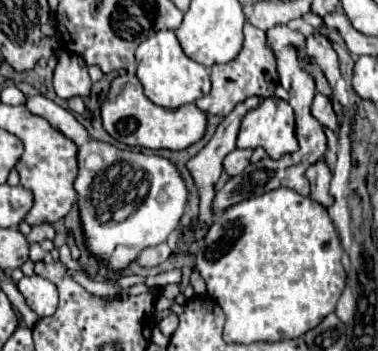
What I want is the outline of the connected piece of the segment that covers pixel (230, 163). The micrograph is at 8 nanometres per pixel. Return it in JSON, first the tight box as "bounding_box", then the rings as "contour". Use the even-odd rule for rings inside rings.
{"bounding_box":[224,148,252,176],"contour":[[[236,148],[236,150],[232,150],[226,158],[224,158],[224,172],[228,174],[228,176],[236,176],[236,174],[240,174],[248,164],[250,164],[250,156],[252,156],[252,150],[240,150],[240,148]]]}

